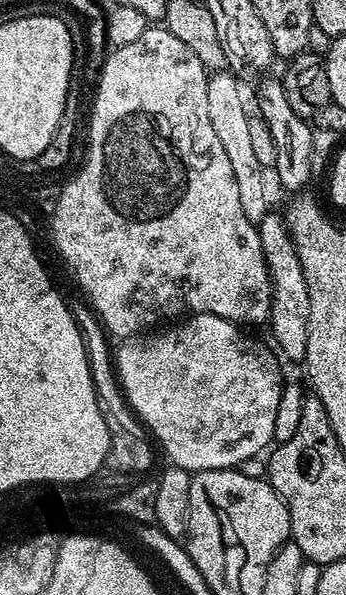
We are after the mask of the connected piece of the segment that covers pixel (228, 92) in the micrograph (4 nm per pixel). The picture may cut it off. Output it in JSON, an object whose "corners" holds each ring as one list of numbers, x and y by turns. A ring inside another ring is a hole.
{"corners":[[228,70,215,71,207,77,208,86,208,111,212,127,216,131,230,158,232,172,235,174,236,186,243,216,253,224,261,222,262,218,269,213,268,198,266,196,266,184,264,182,264,168,253,155,252,140,249,139,248,124,250,123,249,113,246,114,244,100,238,85,237,77]]}

